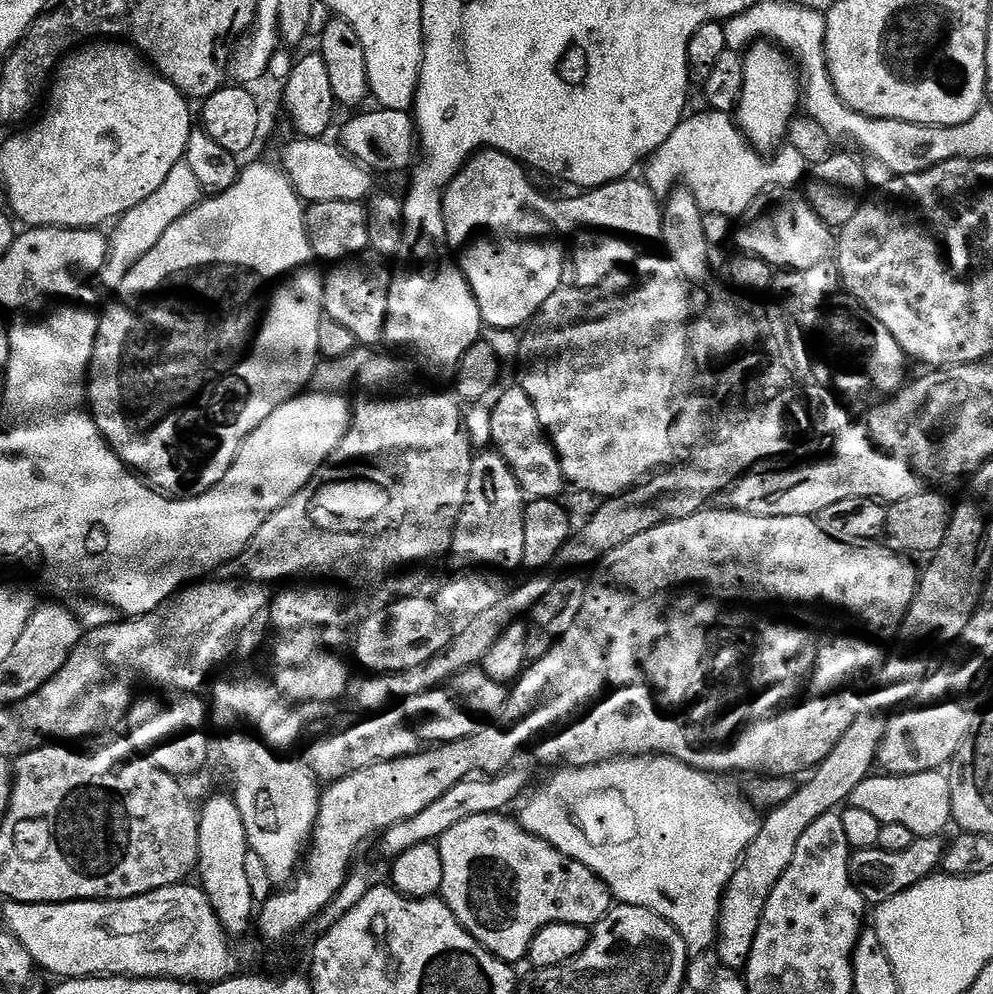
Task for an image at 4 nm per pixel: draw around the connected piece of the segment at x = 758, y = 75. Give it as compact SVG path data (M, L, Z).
M771 42L753 43L743 53L743 58L744 89L736 105L735 123L757 150L779 149L785 143L788 127L802 100L797 65L780 45Z

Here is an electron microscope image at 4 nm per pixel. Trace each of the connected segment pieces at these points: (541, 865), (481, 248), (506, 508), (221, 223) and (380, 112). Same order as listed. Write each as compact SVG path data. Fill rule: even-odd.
M491 812L490 814L478 814L474 818L466 818L466 822L458 822L446 834L442 834L438 841L438 847L442 854L442 886L440 896L444 905L458 918L462 927L484 947L488 952L493 952L500 960L505 960L513 966L519 965L519 960L523 961L527 957L532 939L542 930L551 924L582 924L585 926L595 926L610 909L614 907L612 893L608 887L592 873L589 868L582 866L580 862L574 862L566 858L557 848L550 846L548 842L530 834L525 828L521 828L515 819L507 820L507 815Z
M481 150L468 157L464 163L464 167L456 173L454 179L448 183L448 187L444 189L444 221L446 222L446 234L448 235L448 247L453 249L458 257L458 263L462 274L466 278L466 282L470 286L470 290L474 294L474 298L478 302L478 310L480 311L481 321L485 325L488 324L492 328L517 328L523 329L528 321L536 315L536 311L546 302L546 298L550 298L550 294L554 294L562 286L560 275L566 272L566 244L559 240L559 236L571 237L573 234L579 233L581 230L603 230L605 232L614 232L617 236L631 238L633 241L640 240L656 240L659 241L664 234L664 209L662 207L661 197L654 195L650 190L650 186L645 184L640 178L625 178L615 180L609 184L603 184L600 188L589 188L581 191L580 196L572 196L569 200L555 200L552 196L547 196L544 192L539 192L532 185L532 180L527 176L525 165L519 160L515 160L513 156L508 156L505 152L495 150Z
M480 450L472 457L470 470L470 486L466 490L466 502L458 514L456 529L452 535L450 561L456 570L488 570L484 568L501 568L504 572L512 572L522 565L522 549L524 547L524 506L526 497L520 489L518 478L510 470L506 458L502 458L495 450Z
M252 164L248 168L247 165L241 171L238 182L234 182L234 186L230 186L230 190L209 195L196 208L190 210L184 217L178 218L177 221L174 221L168 227L166 232L158 239L158 244L126 274L126 278L120 288L114 292L116 301L105 312L102 312L100 325L98 326L98 338L94 342L92 363L88 366L88 383L86 385L88 390L87 407L90 409L92 417L96 420L98 430L106 438L109 446L116 451L118 458L122 458L122 462L127 468L132 469L133 472L143 477L156 491L163 492L166 496L187 498L190 496L201 496L206 494L206 490L218 486L218 482L222 482L222 478L226 478L230 466L234 466L234 458L238 458L238 450L242 450L242 442L246 442L246 438L250 434L254 434L254 430L258 430L258 426L262 426L262 422L266 422L266 418L270 418L270 414L274 414L274 410L278 410L278 406L282 406L286 401L291 400L293 396L305 391L309 387L310 381L313 379L318 367L318 357L320 356L320 351L318 350L318 326L324 316L324 276L322 272L316 269L318 264L313 257L310 238L304 225L305 211L305 201L301 200L298 193L292 188L290 178L284 173L283 167L276 165L275 168L272 164Z
M377 107L376 112L360 112L352 116L344 124L344 129L338 137L348 155L373 173L404 172L413 167L418 156L418 133L416 121L408 112L402 110L386 110ZM360 112L360 113L359 113Z

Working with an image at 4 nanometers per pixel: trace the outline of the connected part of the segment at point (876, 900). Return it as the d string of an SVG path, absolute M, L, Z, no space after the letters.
M922 836L902 854L890 854L881 848L861 848L853 851L850 858L850 882L864 899L865 905L879 906L894 894L902 894L902 890L910 890L927 876L933 875L944 861L945 841L940 836Z

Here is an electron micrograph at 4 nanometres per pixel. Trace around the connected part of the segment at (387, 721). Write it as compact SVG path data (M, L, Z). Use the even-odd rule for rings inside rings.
M372 714L367 718L360 718L364 720L350 725L349 728L340 728L337 732L328 732L321 740L316 740L309 746L306 763L321 785L333 784L335 780L358 774L358 770L415 756L421 751L422 744L417 733L413 729L411 732L402 721L388 715Z

